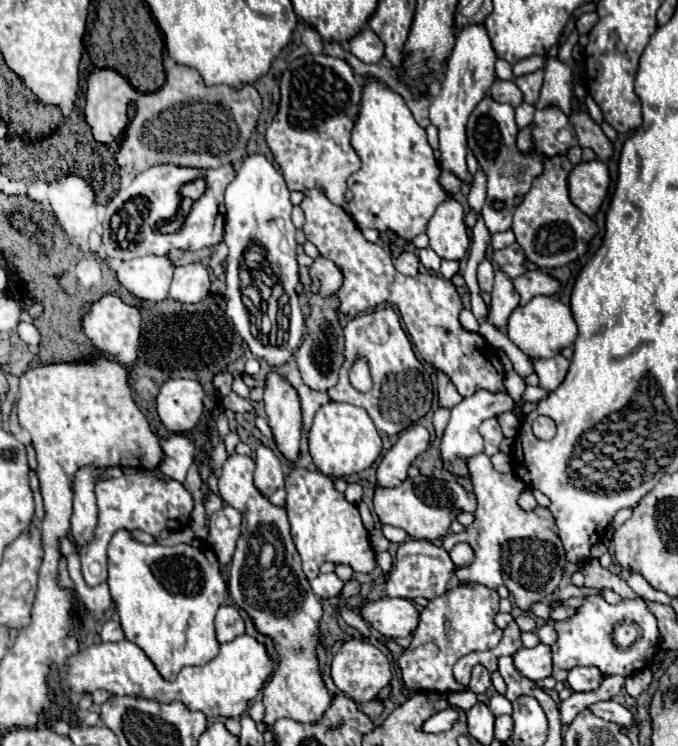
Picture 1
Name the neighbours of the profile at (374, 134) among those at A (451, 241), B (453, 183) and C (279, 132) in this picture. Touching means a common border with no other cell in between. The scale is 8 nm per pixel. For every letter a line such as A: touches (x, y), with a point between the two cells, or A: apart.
A: touches (433, 212)
B: touches (441, 184)
C: touches (351, 136)

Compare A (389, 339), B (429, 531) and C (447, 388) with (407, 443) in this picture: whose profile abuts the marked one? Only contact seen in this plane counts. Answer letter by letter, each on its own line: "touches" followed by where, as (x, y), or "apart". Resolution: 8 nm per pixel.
A: touches (407, 428)
B: touches (392, 487)
C: apart

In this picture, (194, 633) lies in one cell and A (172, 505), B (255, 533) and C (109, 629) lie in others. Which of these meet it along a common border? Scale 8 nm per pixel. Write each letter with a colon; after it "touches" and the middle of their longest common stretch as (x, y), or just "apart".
A: touches (106, 550)
B: touches (226, 587)
C: touches (120, 626)

